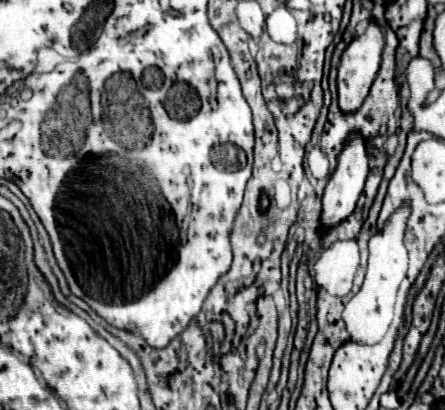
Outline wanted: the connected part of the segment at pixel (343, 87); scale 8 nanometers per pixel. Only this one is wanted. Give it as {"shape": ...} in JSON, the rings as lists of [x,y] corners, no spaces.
{"shape":[[[372,19],[372,23],[368,23],[364,35],[358,35],[346,47],[340,67],[338,67],[338,95],[340,95],[338,103],[344,113],[352,113],[364,103],[364,99],[372,87],[372,79],[376,79],[376,71],[380,69],[382,51],[384,51],[384,29],[380,27],[380,23],[376,23]]]}

